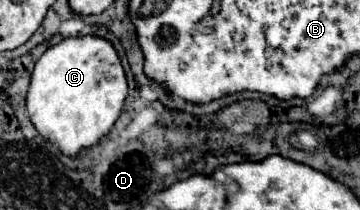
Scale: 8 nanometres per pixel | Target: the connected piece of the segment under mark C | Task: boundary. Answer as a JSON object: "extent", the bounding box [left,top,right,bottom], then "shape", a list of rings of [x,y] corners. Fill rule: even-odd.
{"extent":[27,35,127,157],"shape":[[[97,35],[69,37],[49,47],[35,63],[27,95],[27,115],[45,139],[57,143],[65,155],[75,157],[81,149],[95,145],[109,133],[127,93],[125,69],[109,39]]]}

